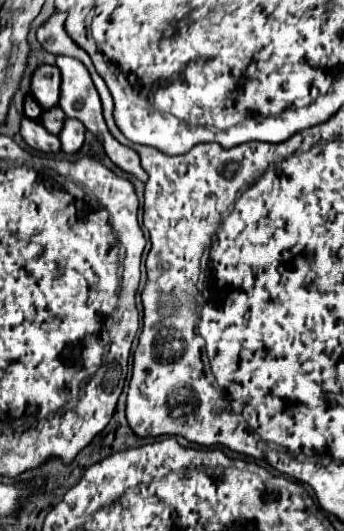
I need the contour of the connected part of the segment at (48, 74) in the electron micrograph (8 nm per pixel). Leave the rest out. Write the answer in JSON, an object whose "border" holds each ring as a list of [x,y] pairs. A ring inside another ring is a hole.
{"border":[[[40,65],[32,77],[32,95],[42,109],[58,107],[60,101],[60,71],[52,65]]]}

